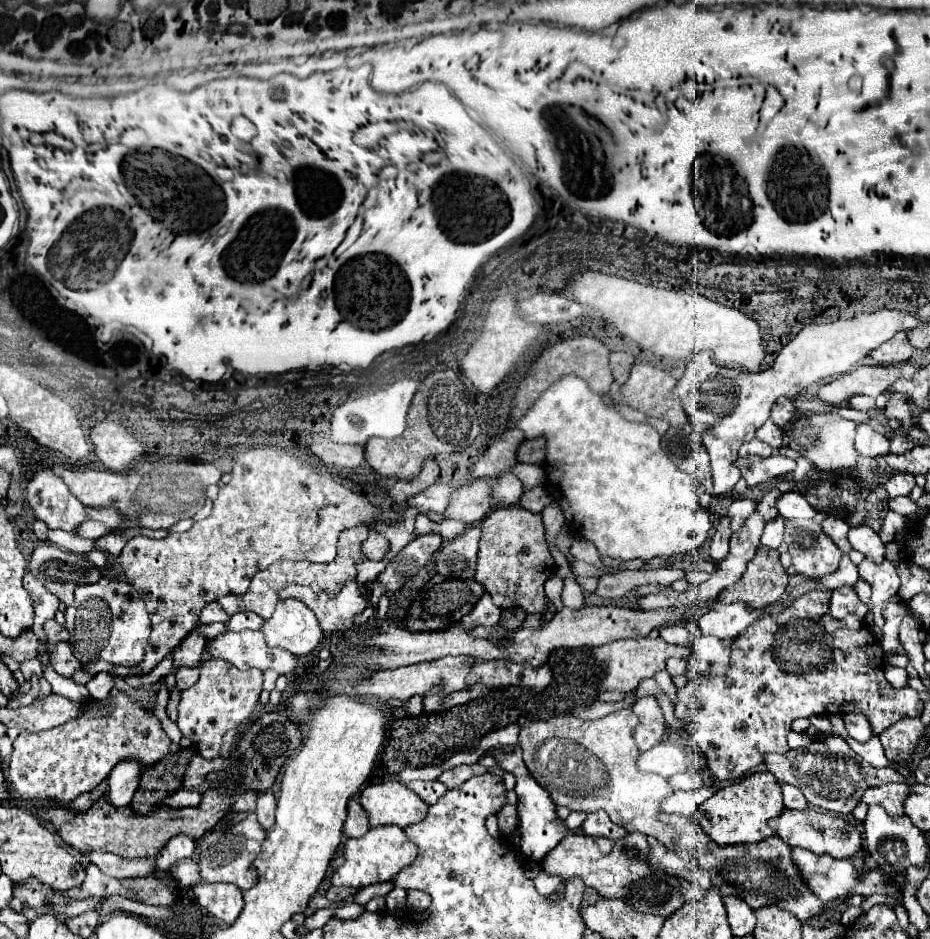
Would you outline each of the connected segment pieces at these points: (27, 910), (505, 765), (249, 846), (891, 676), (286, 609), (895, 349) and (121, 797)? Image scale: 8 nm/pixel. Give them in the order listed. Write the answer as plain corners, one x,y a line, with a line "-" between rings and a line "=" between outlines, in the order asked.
30,879
26,885
18,885
14,887
14,899
10,901
10,909
20,911
28,921
34,921
36,915
56,915
60,921
66,921
68,917
76,917
88,909
98,909
102,905
104,899
96,899
96,897
88,897
84,901
80,899
68,899
64,893
40,883
38,879
=
516,749
514,753
494,753
494,759
500,763
504,771
510,771
516,777
516,795
518,795
518,817
520,817
520,851
530,859
530,861
542,861
568,833
572,833
564,821
558,819
556,815
556,805
552,803
548,791
540,787
534,777
528,773
524,761
522,761
522,751
=
248,813
244,821
238,825
232,825
226,831
212,831
206,833
202,839
196,841
198,847
198,861
200,861
200,873
202,881
206,883
234,883
242,891
250,889
256,883
256,873
250,871
252,861
260,853
260,847
266,839
266,831
260,827
256,813
=
886,667
884,673
886,673
886,679
890,681
890,685
894,685
894,687
908,687
908,673
906,673
906,669
=
296,599
278,603
274,615
264,621
262,631
270,647
282,647
294,655
312,653
324,639
316,615
=
896,333
892,339
888,339
886,343
882,343
880,347
876,347
870,355
874,359
874,363
880,365
898,365
898,363
908,363
914,355
914,347
910,345
906,333
=
126,761
118,763
110,775
108,775
108,799
112,801
112,807
120,809
124,805
130,805
138,785
140,785
140,773
142,765
138,761

